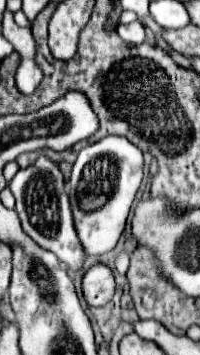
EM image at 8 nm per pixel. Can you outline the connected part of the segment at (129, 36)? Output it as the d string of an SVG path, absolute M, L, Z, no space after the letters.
M134 21L130 25L118 25L118 35L126 41L126 43L132 43L132 45L140 45L144 41L144 25Z

